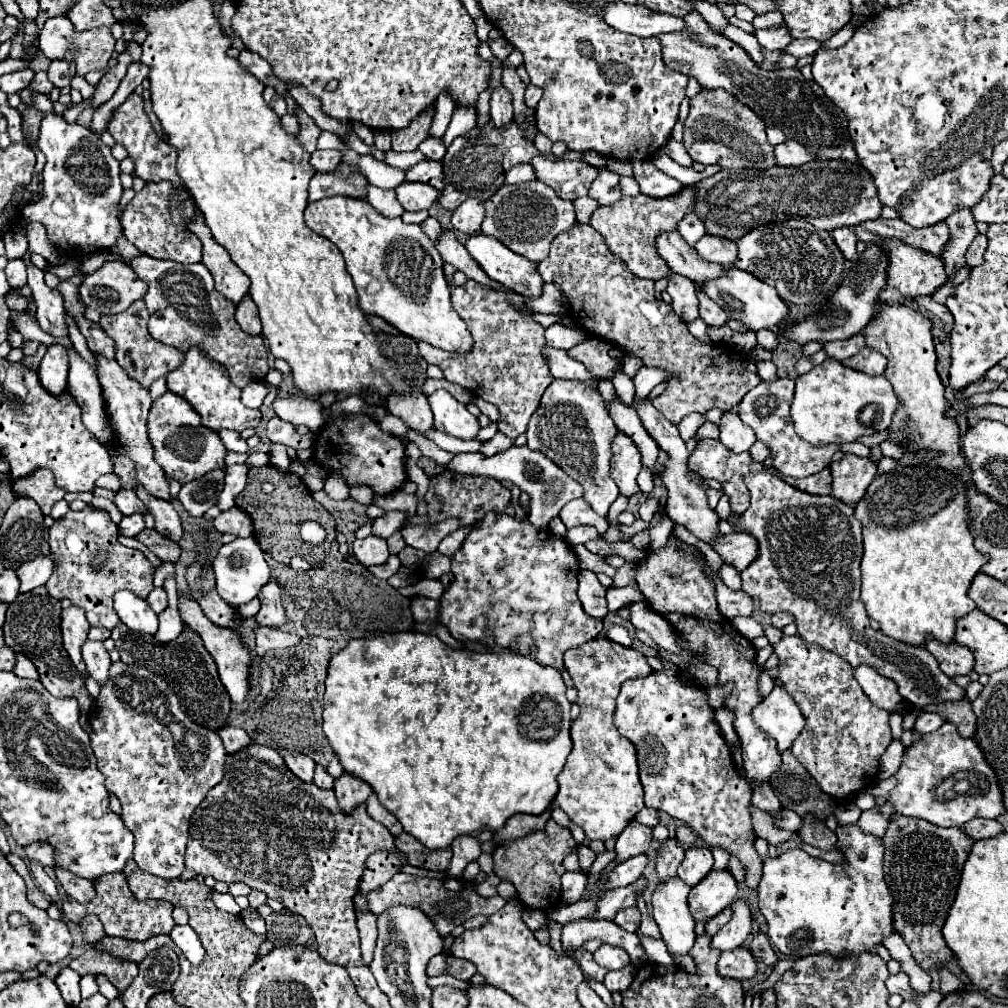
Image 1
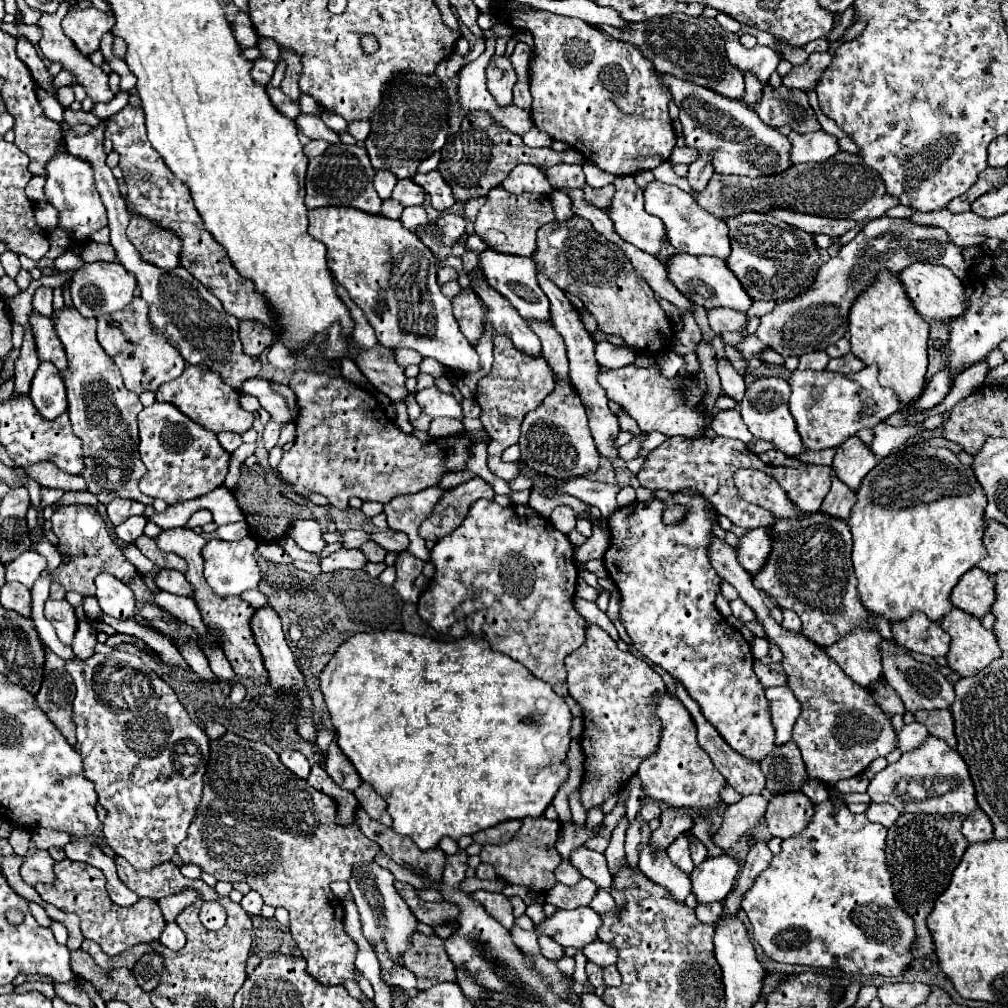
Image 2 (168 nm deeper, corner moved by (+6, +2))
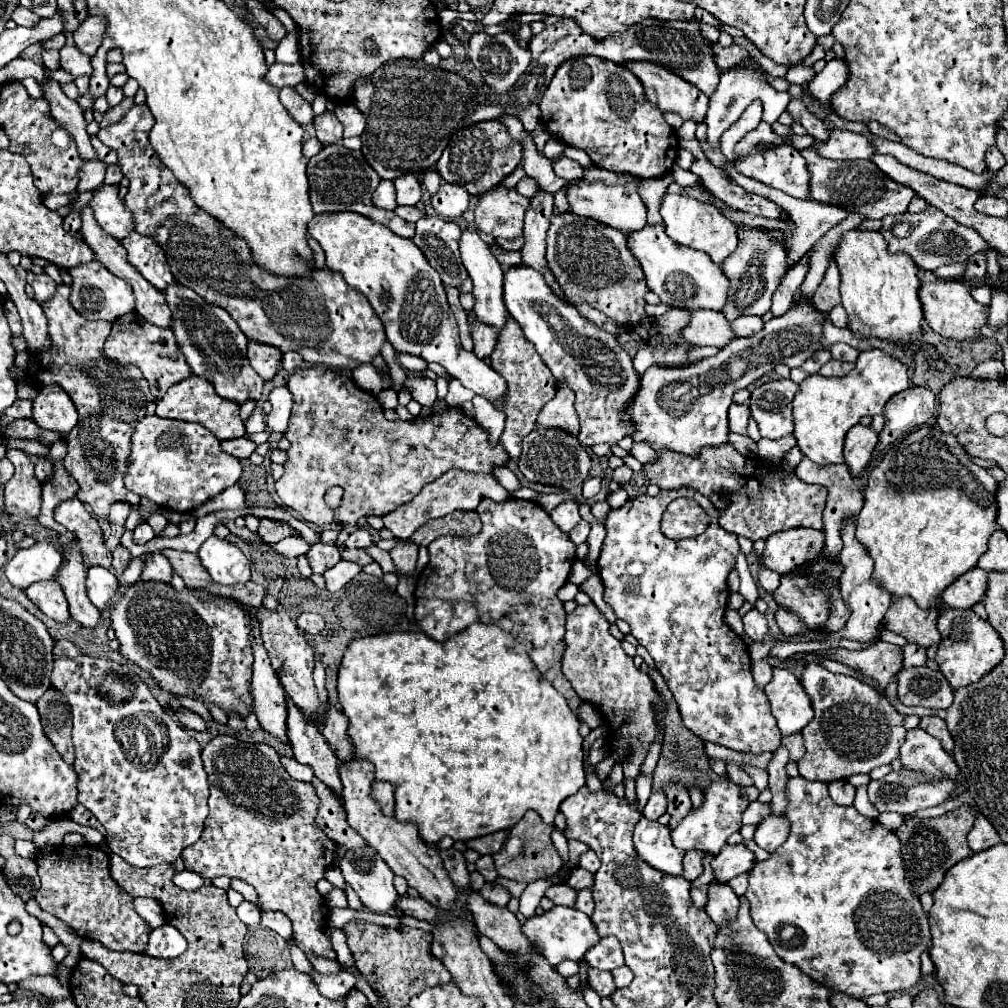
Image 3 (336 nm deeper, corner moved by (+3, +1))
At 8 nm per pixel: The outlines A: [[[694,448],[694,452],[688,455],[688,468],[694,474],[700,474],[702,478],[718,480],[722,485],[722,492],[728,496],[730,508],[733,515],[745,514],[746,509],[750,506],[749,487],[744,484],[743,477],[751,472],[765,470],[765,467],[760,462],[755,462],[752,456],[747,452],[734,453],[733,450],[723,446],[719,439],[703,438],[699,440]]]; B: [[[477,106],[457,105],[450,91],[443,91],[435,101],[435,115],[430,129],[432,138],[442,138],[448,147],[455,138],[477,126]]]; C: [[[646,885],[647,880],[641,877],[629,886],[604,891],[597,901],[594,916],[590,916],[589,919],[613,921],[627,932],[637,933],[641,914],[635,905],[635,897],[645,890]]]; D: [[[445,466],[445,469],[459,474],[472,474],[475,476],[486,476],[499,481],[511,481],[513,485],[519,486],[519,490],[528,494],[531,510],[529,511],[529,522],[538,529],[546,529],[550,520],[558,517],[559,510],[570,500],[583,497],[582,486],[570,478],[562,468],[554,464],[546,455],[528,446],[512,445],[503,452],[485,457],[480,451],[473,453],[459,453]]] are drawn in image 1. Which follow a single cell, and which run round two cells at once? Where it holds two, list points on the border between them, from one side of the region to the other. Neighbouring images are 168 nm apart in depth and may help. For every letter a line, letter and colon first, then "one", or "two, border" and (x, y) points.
A: one
B: two, border (456, 104), (449, 121), (442, 137)
C: two, border (635, 905), (622, 907), (614, 915), (613, 920)
D: one

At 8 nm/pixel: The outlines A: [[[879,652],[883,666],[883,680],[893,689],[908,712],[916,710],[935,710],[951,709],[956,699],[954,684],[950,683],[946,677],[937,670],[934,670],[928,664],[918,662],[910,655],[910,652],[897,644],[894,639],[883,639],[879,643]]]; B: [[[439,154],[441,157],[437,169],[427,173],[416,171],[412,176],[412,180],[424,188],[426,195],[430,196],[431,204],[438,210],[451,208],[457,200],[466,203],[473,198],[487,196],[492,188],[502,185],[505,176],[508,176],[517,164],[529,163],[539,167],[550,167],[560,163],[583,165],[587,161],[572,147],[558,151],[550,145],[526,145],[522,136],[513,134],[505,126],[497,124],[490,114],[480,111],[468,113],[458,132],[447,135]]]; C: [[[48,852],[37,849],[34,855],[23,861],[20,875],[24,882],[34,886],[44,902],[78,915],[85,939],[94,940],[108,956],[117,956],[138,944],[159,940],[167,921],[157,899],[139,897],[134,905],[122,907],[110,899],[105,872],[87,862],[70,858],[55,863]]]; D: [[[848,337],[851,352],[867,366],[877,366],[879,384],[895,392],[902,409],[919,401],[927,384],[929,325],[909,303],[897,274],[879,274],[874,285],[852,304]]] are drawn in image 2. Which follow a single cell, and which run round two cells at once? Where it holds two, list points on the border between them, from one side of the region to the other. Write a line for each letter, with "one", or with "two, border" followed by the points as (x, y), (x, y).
A: one
B: two, border (437, 169), (447, 185), (456, 200)
C: two, border (54, 862), (54, 882), (48, 884), (38, 882), (33, 885)
D: one

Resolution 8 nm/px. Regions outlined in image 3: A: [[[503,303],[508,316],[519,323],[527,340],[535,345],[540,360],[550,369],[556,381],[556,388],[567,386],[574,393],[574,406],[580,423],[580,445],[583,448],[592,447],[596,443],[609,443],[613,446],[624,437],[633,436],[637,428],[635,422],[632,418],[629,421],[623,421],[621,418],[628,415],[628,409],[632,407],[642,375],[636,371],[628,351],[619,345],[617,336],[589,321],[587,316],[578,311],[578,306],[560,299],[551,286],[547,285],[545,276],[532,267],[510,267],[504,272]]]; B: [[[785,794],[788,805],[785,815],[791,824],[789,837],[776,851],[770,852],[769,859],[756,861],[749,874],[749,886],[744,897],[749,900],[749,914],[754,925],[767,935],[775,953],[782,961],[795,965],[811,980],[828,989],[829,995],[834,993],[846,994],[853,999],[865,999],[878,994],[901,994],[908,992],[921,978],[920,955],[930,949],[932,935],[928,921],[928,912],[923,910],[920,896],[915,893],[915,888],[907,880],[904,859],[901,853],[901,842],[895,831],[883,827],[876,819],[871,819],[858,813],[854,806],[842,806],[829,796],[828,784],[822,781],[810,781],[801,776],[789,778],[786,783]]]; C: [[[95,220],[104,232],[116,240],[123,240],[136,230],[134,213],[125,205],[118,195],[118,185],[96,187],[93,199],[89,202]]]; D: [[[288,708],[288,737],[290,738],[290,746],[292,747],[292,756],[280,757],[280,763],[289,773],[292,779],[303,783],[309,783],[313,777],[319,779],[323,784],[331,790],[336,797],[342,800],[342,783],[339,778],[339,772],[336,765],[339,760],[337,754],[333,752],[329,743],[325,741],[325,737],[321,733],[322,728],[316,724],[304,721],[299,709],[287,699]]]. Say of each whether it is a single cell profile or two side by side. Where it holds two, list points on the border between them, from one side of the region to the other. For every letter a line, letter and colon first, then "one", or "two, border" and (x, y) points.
A: one
B: one
C: one
D: two, border (292, 756), (300, 763), (305, 764), (314, 776)

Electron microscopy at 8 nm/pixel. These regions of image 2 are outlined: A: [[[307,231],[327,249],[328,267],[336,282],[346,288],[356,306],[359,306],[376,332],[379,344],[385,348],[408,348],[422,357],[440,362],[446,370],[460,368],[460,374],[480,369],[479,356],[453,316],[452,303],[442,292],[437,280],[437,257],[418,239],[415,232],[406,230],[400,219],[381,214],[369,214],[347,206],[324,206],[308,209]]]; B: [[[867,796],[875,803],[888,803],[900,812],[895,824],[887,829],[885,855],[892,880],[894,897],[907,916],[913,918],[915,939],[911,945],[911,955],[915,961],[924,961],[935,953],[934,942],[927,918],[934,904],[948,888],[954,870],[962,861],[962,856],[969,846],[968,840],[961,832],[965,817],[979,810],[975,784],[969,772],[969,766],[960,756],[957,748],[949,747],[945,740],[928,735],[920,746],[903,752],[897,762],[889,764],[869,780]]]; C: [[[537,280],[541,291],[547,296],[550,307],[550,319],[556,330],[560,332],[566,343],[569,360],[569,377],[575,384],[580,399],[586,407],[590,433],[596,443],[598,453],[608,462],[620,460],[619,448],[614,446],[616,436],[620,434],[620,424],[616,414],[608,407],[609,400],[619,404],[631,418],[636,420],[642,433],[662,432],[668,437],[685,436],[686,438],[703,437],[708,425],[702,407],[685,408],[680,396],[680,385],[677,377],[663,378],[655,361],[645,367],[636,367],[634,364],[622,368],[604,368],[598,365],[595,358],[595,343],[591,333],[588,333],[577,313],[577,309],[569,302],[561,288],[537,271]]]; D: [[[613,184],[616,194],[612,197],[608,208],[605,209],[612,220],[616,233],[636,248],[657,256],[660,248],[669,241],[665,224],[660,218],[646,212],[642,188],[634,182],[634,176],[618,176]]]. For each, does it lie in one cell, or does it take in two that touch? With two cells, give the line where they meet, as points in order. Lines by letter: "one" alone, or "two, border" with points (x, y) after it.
A: one
B: two, border (901, 815), (906, 812), (920, 812), (941, 816), (953, 814), (965, 816)
C: two, border (599, 366), (596, 376), (597, 383), (609, 399)
D: one

